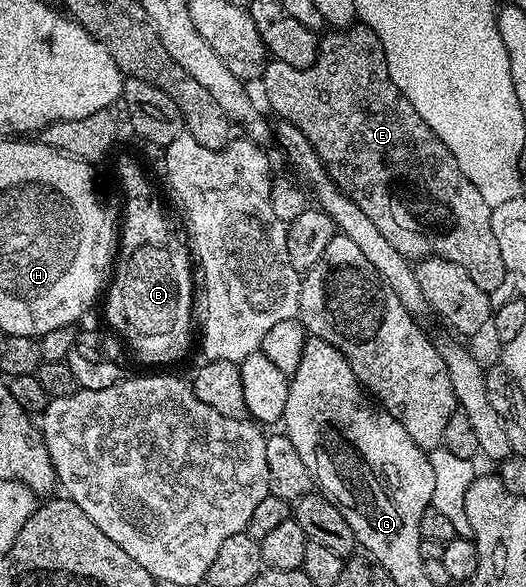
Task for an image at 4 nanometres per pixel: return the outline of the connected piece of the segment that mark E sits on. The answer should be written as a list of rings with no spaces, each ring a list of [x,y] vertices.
[[[354,23],[352,28],[333,30],[330,36],[322,35],[317,46],[317,57],[311,66],[296,68],[287,62],[270,59],[261,75],[260,87],[265,87],[269,104],[278,112],[282,121],[289,121],[306,135],[315,154],[322,160],[330,178],[359,206],[375,227],[391,242],[391,246],[410,262],[427,256],[447,258],[463,266],[471,274],[471,282],[479,290],[493,294],[507,279],[503,257],[491,231],[492,207],[471,186],[471,178],[459,170],[459,162],[447,146],[419,118],[415,106],[391,82],[379,34],[366,24]]]

